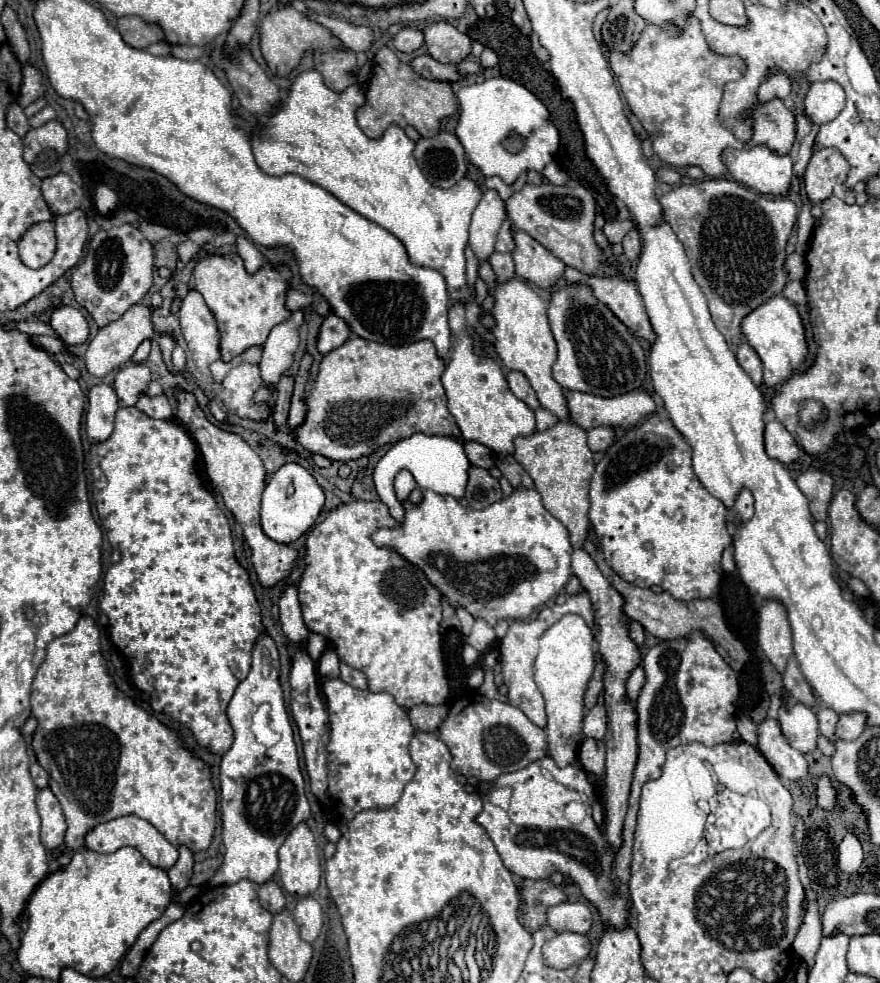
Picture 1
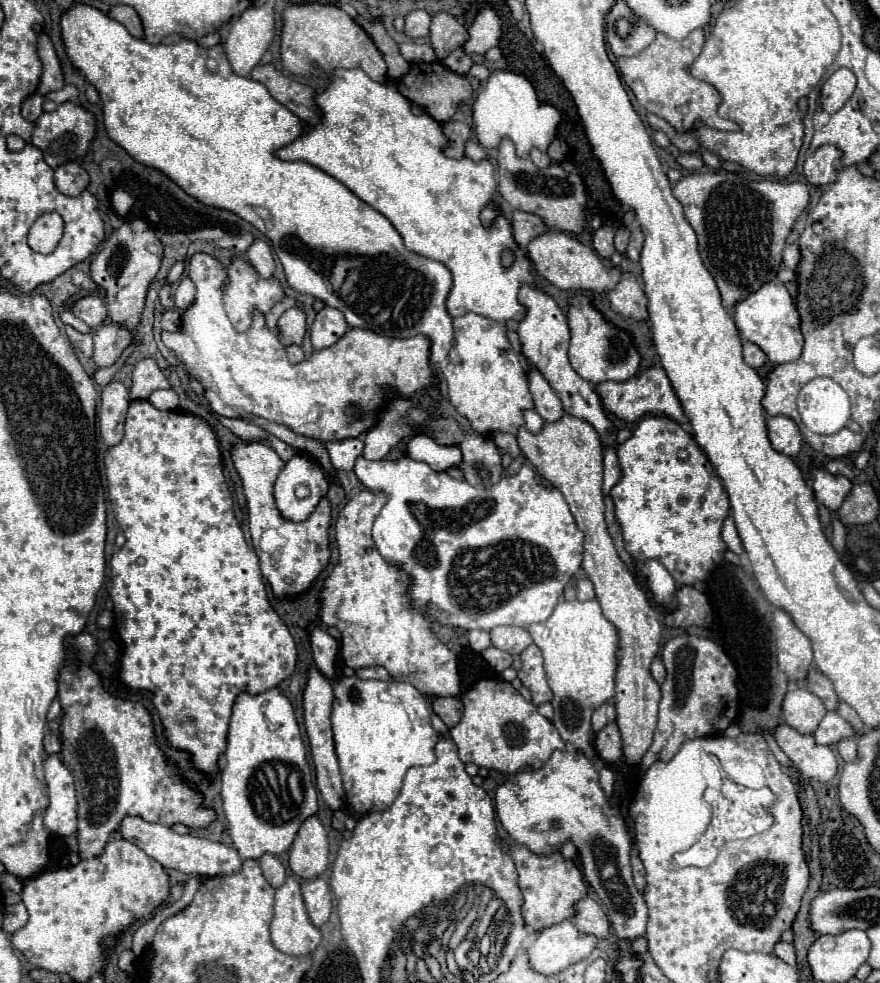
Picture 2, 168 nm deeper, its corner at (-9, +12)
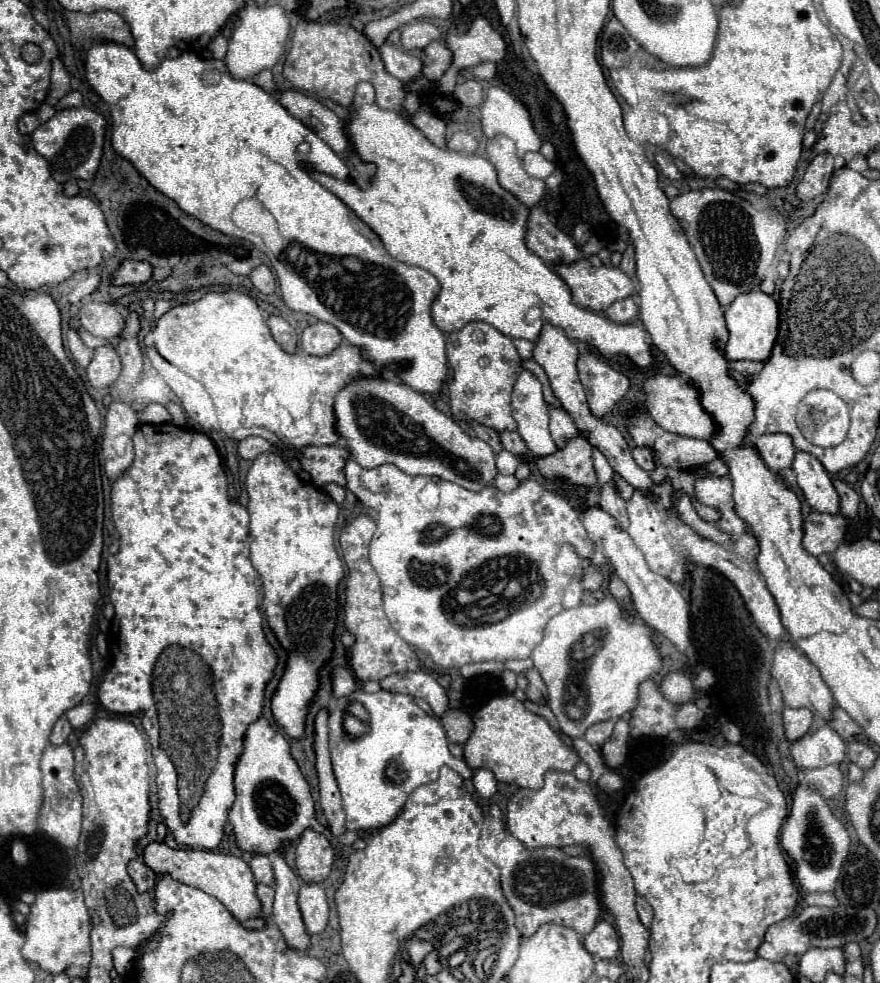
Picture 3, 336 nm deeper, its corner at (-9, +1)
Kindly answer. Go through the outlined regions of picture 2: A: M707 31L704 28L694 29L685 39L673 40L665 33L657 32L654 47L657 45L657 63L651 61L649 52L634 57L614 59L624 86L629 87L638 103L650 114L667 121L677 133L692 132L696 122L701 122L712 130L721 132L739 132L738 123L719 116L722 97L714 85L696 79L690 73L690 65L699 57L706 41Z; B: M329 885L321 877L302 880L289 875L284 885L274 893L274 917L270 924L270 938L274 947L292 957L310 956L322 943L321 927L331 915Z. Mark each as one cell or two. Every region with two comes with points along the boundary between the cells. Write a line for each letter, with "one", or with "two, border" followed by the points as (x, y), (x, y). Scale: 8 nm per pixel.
A: one
B: two, border (301, 881), (299, 885), (306, 915), (316, 927)

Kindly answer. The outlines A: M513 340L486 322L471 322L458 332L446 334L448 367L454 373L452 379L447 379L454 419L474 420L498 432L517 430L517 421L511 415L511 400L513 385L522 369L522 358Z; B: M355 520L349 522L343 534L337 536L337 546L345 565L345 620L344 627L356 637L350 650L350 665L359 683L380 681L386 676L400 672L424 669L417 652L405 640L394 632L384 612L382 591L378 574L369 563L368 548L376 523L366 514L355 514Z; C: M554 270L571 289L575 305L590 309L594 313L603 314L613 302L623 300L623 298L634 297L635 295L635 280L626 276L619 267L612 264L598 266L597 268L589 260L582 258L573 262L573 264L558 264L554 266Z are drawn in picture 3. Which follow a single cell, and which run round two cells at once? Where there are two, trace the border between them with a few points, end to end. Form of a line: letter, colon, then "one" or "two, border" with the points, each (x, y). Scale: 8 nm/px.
A: one
B: one
C: one

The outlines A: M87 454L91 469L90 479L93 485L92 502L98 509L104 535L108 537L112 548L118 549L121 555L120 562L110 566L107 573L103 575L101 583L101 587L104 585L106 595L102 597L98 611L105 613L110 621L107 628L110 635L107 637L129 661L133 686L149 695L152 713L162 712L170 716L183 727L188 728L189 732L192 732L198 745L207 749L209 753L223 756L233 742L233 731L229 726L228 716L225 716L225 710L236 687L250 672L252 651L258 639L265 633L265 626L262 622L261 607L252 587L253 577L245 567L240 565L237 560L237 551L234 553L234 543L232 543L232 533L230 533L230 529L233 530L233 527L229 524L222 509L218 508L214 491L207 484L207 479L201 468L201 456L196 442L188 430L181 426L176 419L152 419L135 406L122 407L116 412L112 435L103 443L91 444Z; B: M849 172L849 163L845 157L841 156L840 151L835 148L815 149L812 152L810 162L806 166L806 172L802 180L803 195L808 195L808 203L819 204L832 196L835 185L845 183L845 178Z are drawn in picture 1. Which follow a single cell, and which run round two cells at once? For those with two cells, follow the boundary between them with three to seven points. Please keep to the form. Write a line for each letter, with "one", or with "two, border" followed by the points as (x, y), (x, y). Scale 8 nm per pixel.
A: one
B: one

